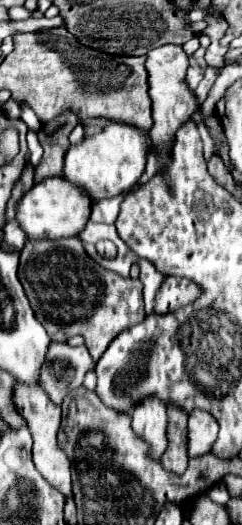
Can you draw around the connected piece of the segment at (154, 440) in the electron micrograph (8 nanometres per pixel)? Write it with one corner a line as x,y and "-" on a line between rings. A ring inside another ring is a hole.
143,399
131,413
133,431
149,445
149,459
159,461
167,449
167,407
155,399

